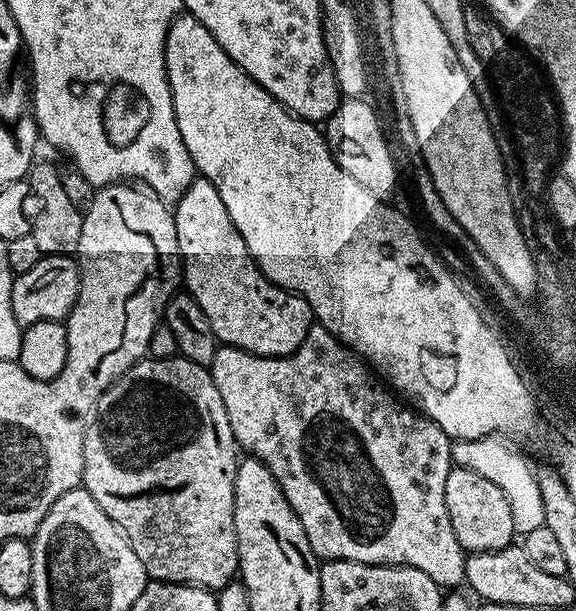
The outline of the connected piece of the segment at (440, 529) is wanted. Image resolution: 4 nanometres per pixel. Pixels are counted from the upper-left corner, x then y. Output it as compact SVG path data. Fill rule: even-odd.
M312 324L301 347L297 347L294 353L288 353L286 357L258 357L255 353L246 353L244 349L220 344L209 368L213 383L217 383L217 391L221 391L221 403L225 403L225 415L229 415L229 427L233 427L236 446L244 454L256 457L261 463L265 463L265 467L269 467L289 507L295 512L297 519L301 519L301 527L305 527L309 547L315 552L316 558L323 561L356 561L366 565L408 565L417 571L425 571L425 575L429 575L433 583L447 591L464 584L468 554L461 543L457 543L457 535L453 535L453 523L449 523L449 511L445 507L445 479L449 479L453 468L452 438L441 431L435 421L408 407L386 384L380 383L376 374L325 326Z

